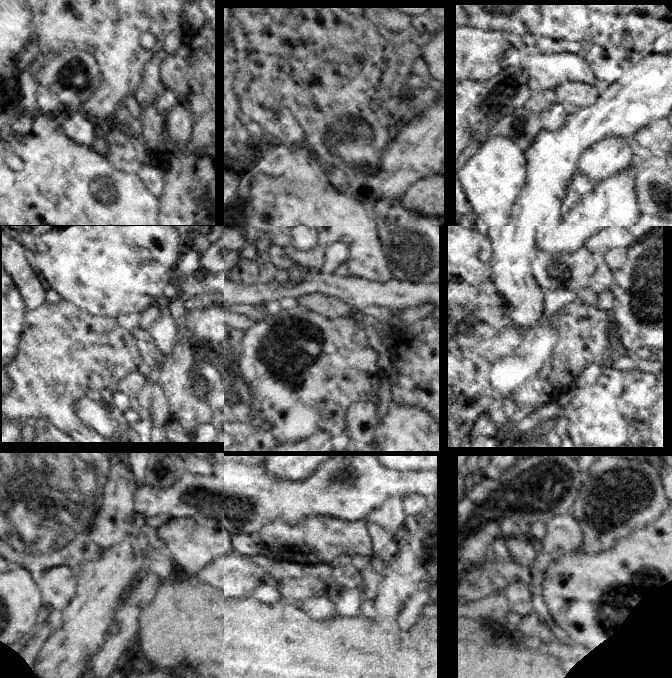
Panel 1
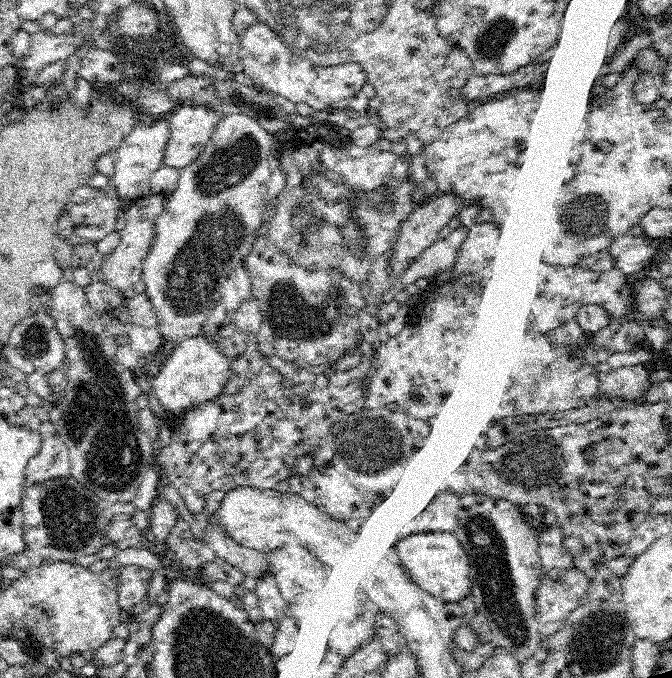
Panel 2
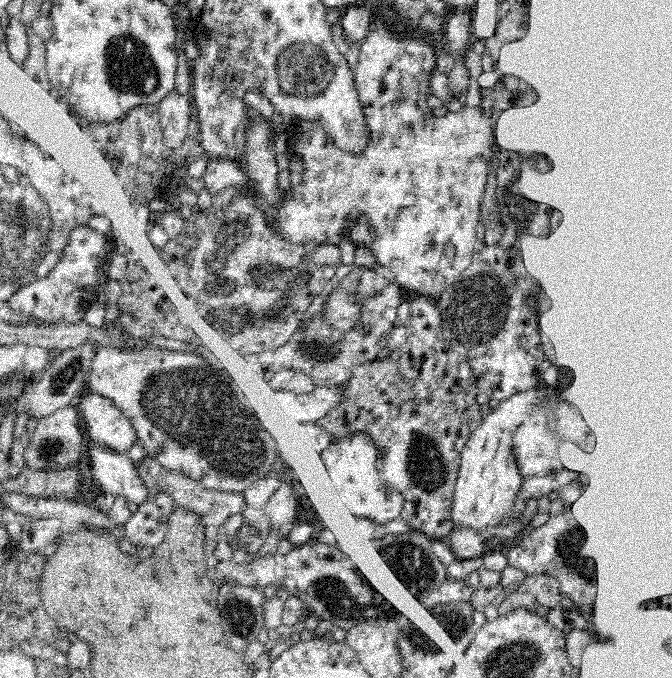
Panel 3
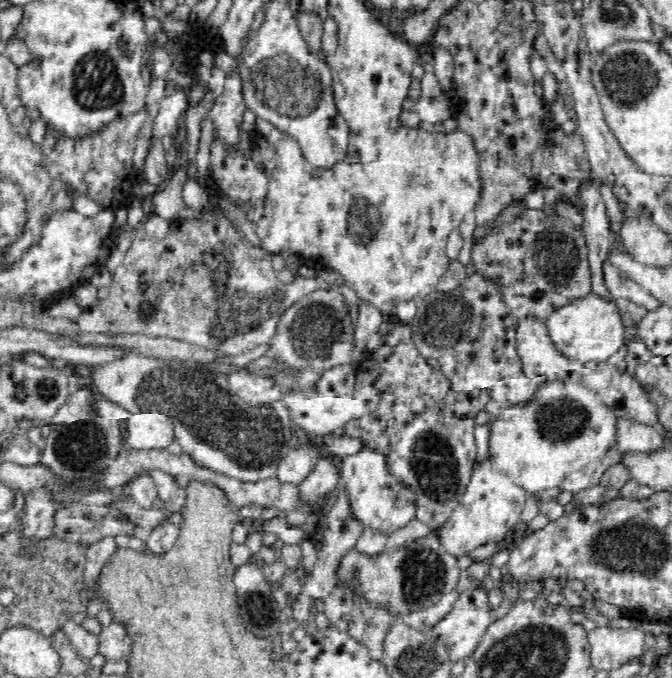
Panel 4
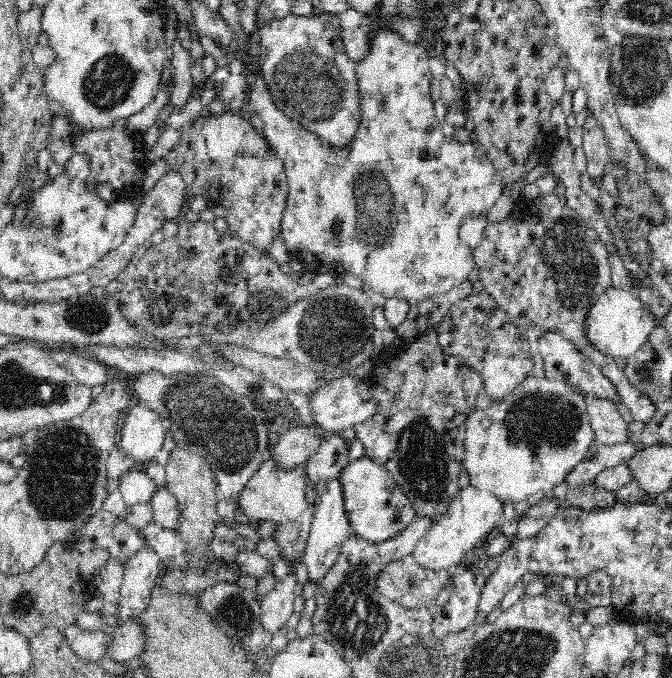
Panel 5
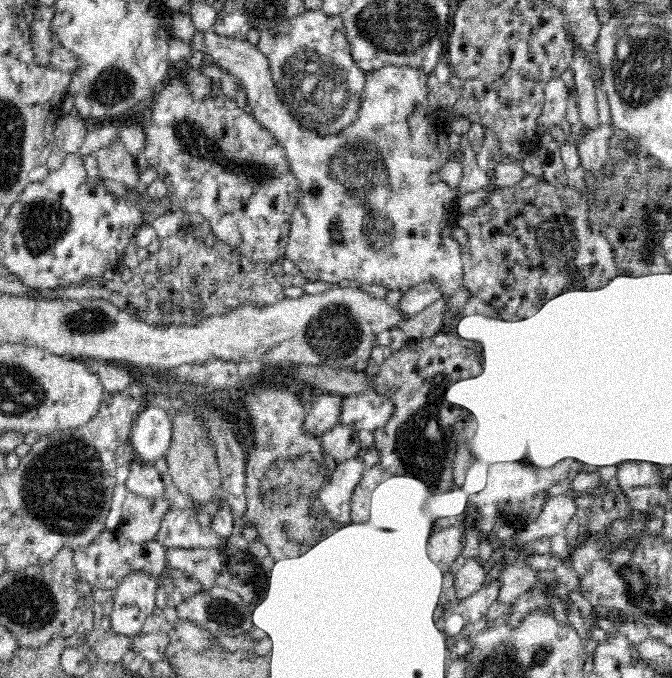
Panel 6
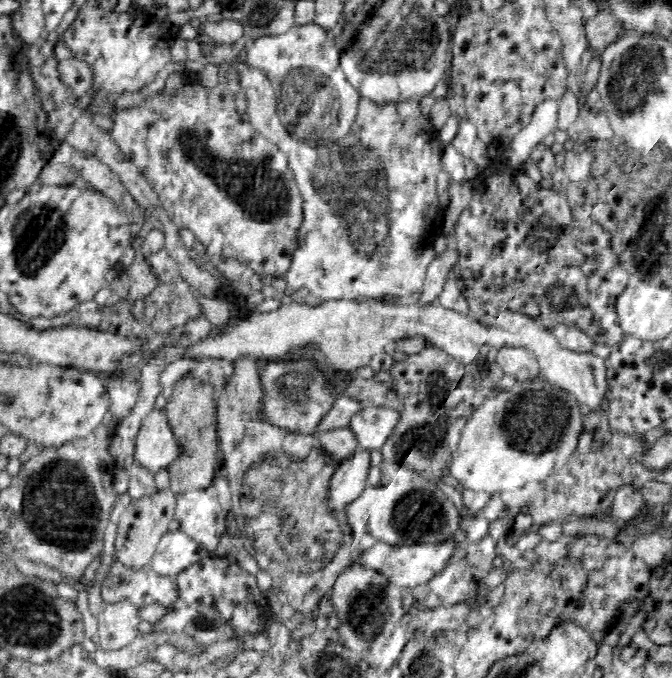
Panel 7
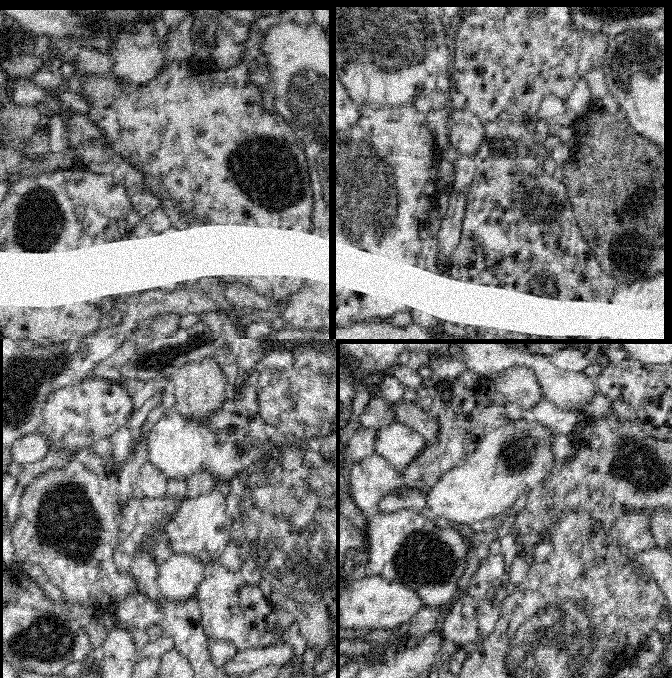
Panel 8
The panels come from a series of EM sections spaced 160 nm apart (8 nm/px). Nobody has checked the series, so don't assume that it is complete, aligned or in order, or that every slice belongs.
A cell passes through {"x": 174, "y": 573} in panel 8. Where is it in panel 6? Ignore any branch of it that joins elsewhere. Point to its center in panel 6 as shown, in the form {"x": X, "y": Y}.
{"x": 179, "y": 529}

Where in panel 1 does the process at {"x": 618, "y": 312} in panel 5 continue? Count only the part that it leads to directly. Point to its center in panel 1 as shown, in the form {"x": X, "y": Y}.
{"x": 492, "y": 178}

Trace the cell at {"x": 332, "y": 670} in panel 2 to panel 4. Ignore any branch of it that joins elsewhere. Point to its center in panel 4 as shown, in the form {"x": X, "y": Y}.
{"x": 633, "y": 438}

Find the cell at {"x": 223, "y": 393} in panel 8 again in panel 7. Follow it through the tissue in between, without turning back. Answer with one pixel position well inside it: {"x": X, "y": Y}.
{"x": 191, "y": 411}

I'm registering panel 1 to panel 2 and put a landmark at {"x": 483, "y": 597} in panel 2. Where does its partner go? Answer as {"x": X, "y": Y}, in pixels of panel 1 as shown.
{"x": 510, "y": 115}

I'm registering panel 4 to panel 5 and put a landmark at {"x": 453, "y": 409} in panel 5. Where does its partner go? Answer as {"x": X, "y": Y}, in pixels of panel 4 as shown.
{"x": 468, "y": 407}

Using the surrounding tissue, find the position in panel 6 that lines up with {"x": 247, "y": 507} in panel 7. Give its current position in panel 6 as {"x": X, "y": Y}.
{"x": 254, "y": 497}

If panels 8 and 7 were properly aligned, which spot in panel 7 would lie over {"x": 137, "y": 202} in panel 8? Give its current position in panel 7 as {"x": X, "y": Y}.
{"x": 136, "y": 223}

